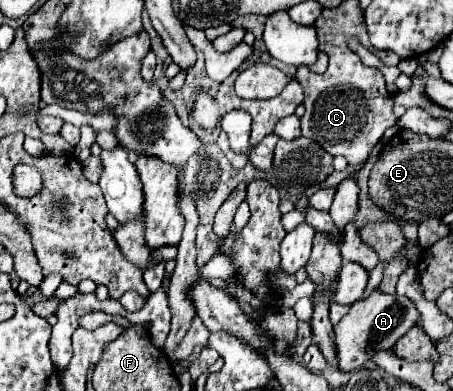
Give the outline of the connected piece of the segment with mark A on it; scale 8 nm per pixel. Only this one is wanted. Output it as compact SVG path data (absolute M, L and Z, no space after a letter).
M378 289L364 301L356 301L350 305L348 315L334 325L336 331L336 367L342 373L350 373L356 369L362 369L370 363L370 359L380 353L394 347L394 343L416 325L420 319L414 303L408 297L400 295L386 295Z

